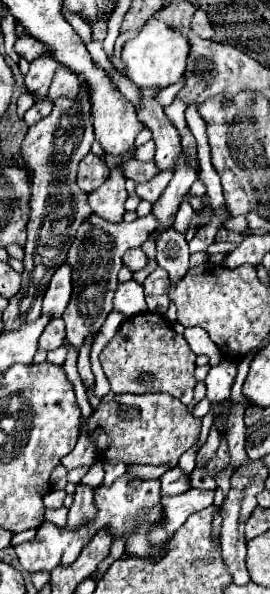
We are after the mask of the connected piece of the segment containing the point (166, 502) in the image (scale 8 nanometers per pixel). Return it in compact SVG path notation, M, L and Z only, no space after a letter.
M190 489L188 493L182 495L162 497L166 521L164 525L152 529L152 541L162 541L162 537L174 535L192 513L198 513L210 507L212 503L214 503L214 491L204 491L204 489Z

